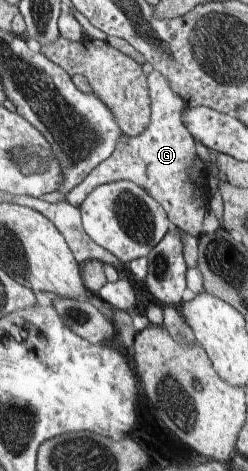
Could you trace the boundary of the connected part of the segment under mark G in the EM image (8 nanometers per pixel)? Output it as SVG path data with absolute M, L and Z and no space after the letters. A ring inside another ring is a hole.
M152 71L148 78L150 92L150 124L139 135L118 137L112 155L98 164L75 188L66 194L66 201L80 207L81 203L98 186L117 181L131 181L149 193L167 213L168 219L177 229L199 238L203 232L204 216L208 210L196 191L190 167L197 156L195 139L190 135L181 117L186 102L170 86L168 78L159 71Z

